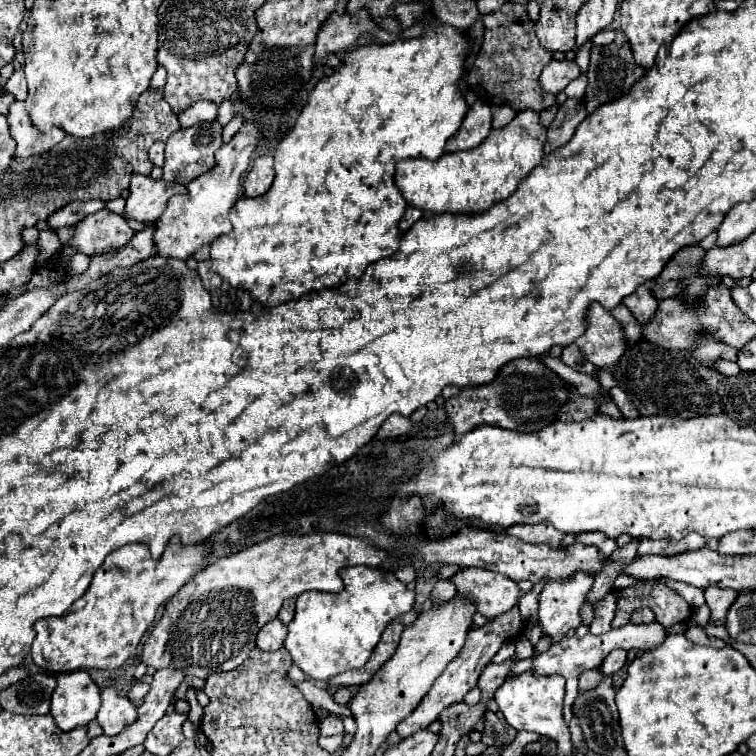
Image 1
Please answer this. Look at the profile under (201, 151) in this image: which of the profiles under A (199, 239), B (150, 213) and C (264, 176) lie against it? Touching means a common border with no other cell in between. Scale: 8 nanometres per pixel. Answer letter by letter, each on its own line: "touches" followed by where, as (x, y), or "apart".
A: touches (214, 158)
B: touches (171, 183)
C: apart

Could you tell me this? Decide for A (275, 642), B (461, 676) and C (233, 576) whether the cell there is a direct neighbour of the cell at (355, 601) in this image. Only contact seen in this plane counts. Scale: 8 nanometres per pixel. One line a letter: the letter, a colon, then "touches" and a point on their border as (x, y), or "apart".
A: touches (285, 636)
B: apart
C: touches (341, 579)

